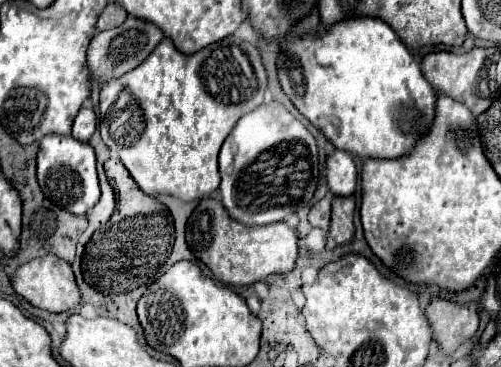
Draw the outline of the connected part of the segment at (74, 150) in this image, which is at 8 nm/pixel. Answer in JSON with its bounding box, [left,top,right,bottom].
[37,135,99,215]

